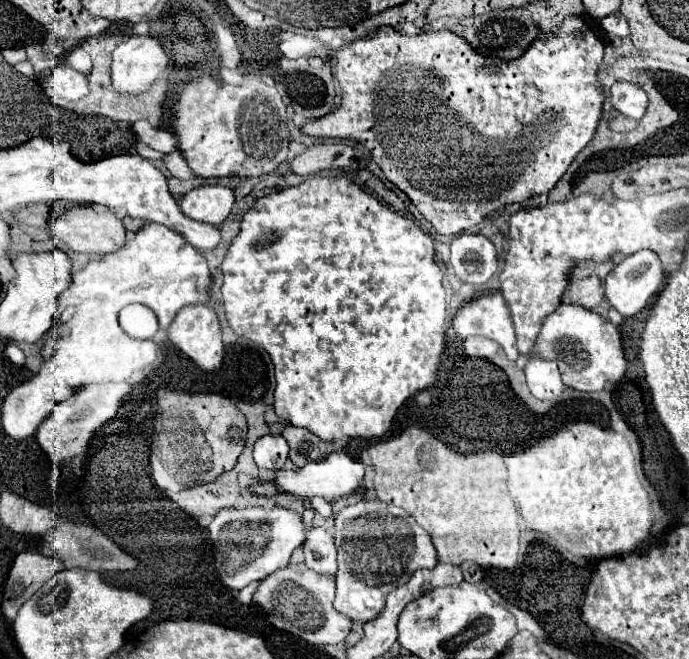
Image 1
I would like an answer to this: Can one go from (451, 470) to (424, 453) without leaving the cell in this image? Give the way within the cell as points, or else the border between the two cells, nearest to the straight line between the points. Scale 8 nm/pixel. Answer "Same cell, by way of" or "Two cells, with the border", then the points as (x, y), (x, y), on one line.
Same cell, by way of (439, 465)

